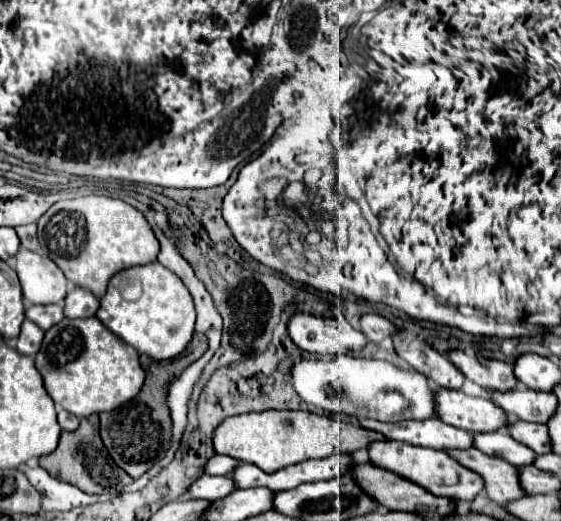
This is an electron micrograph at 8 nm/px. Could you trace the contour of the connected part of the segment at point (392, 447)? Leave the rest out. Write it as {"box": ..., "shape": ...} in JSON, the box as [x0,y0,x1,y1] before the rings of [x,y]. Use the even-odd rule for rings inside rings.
{"box":[369,440,485,502],"shape":[[[383,440],[379,444],[371,444],[369,460],[371,464],[379,464],[381,468],[399,472],[399,476],[407,476],[407,480],[415,480],[415,484],[421,484],[429,492],[435,492],[435,496],[455,496],[455,500],[459,502],[471,502],[485,488],[485,482],[479,474],[461,466],[457,460],[447,458],[447,452],[433,448],[415,448],[413,444]]]}

